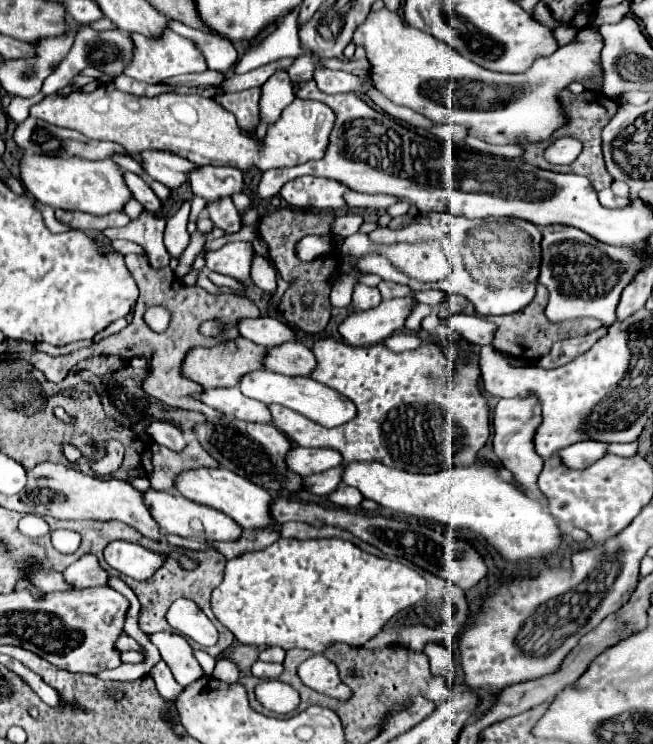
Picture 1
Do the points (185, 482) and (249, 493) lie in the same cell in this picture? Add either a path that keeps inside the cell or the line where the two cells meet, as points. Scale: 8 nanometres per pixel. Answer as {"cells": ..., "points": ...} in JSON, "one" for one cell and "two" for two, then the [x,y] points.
{"cells":"one","points":[[217,482]]}

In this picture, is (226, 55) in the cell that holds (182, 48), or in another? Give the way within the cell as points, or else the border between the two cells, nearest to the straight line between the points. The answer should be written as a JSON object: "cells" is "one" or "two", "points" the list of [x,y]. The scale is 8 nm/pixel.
{"cells":"two","points":[[169,28],[179,34],[179,36],[187,38],[187,40],[191,40],[195,44],[205,57],[208,69]]}

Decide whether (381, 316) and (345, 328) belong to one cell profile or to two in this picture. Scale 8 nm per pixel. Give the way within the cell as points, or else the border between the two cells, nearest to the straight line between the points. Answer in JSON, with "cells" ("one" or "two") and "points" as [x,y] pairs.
{"cells":"one","points":[[363,325]]}

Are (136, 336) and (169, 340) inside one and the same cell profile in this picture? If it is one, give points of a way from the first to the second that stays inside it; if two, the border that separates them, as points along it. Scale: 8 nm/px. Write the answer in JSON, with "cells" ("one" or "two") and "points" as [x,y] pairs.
{"cells":"one","points":[[152,340]]}

